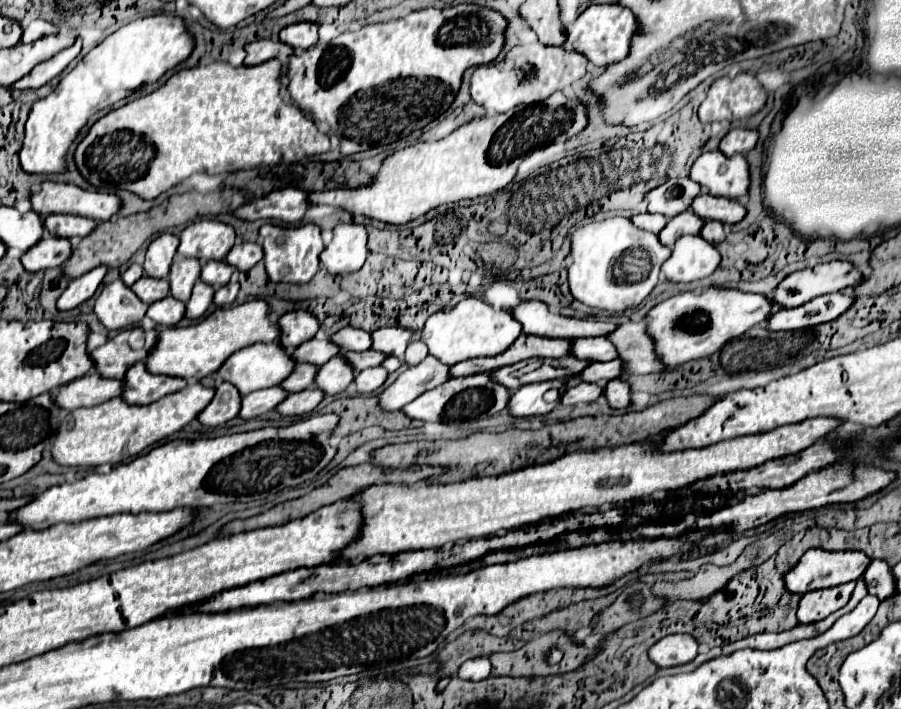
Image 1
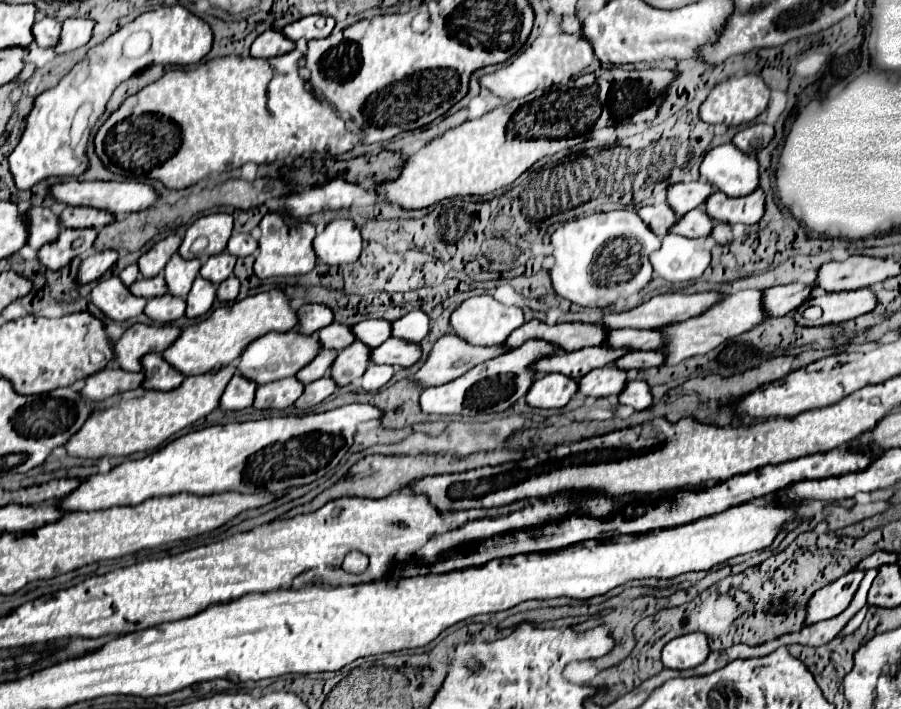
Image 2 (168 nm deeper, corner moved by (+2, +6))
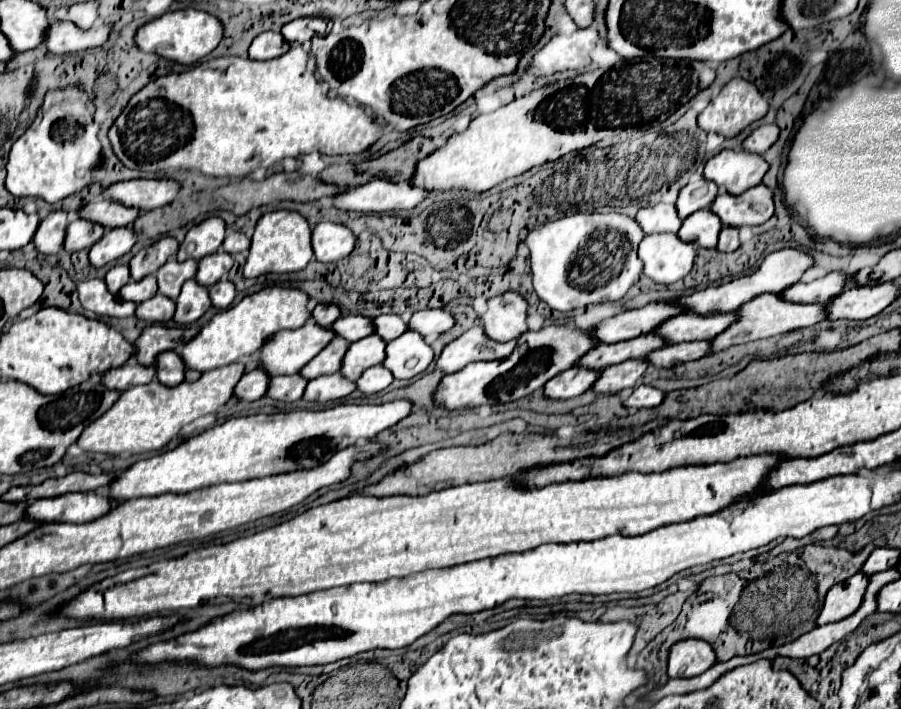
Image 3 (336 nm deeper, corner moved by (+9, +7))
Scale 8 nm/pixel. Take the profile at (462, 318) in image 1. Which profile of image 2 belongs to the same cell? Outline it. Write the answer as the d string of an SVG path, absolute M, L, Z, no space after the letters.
M474 296L464 300L450 316L450 326L458 338L472 346L498 346L504 342L512 330L520 328L524 322L518 322L522 318L522 308L516 306L504 306L496 302L492 296Z

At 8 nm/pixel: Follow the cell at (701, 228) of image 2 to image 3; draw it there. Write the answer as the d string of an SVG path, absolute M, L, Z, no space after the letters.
M701 209L683 221L677 235L685 243L697 243L699 247L715 249L721 229L721 219L711 209Z

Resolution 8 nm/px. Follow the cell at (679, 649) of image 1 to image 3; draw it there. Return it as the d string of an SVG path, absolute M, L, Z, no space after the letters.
M693 639L673 645L669 653L669 677L697 677L717 663L715 651L707 641Z

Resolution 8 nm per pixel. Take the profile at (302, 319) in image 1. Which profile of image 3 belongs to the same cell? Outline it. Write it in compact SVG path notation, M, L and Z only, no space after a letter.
M319 303L319 305L313 309L313 317L315 317L315 321L317 321L319 325L329 327L329 325L333 325L333 323L341 317L341 311L339 311L339 307L333 305L333 303L329 303L329 305Z

